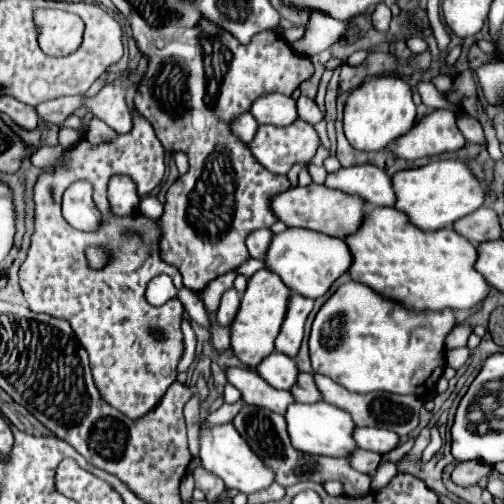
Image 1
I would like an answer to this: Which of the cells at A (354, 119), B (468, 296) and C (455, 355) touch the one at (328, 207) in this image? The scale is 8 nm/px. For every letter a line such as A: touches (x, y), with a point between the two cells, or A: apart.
A: apart
B: touches (359, 227)
C: apart

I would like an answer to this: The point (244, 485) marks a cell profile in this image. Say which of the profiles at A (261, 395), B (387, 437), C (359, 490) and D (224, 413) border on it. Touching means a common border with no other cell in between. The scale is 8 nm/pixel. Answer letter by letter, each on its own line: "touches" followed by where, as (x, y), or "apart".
A: apart
B: apart
C: touches (255, 452)
D: touches (217, 425)

